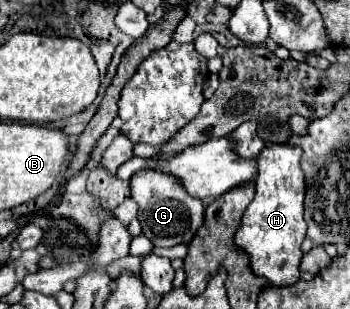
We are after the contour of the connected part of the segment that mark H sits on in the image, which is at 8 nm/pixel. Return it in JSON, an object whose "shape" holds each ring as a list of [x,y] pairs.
{"shape":[[[267,145],[259,153],[255,199],[249,203],[233,241],[241,253],[247,253],[253,275],[265,277],[275,285],[293,285],[299,279],[299,263],[303,257],[301,243],[307,233],[307,223],[303,219],[305,177],[299,169],[299,157],[301,149],[289,145]]]}

